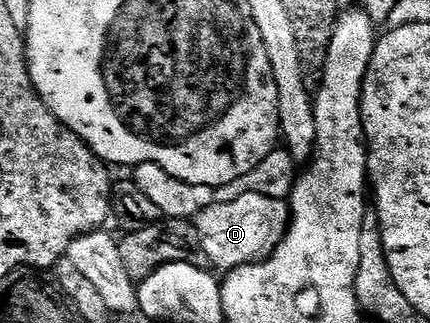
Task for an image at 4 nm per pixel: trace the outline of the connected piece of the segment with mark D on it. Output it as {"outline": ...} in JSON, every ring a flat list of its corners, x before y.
{"outline":[[246,193,229,203,208,205,194,217,193,224,199,233,202,256,208,257,216,265,216,270,230,271,266,259,287,234,291,210,286,200,278,201,269,195]]}

